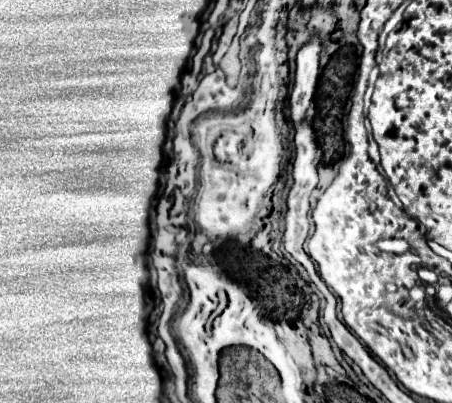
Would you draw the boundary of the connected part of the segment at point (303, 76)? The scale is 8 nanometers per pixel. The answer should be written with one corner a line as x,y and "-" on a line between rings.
313,35
297,53
297,71
295,71
295,87
289,97
291,103
291,119
297,125
315,95
317,79
319,79
319,55
323,51
323,39
319,35

